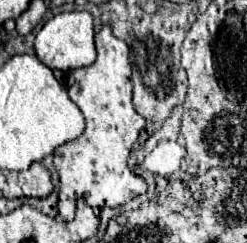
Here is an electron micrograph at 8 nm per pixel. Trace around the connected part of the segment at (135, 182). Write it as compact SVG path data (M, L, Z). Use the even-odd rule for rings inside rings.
M104 26L96 36L96 62L72 70L66 78L66 88L70 100L82 110L86 118L86 128L80 138L62 144L54 152L54 168L60 176L60 218L70 222L74 218L76 200L86 198L92 208L120 206L128 200L146 192L148 184L140 176L134 176L128 168L128 156L138 140L140 130L146 126L146 120L132 106L132 66L130 66L130 48L124 40L118 40L112 34L110 26Z

